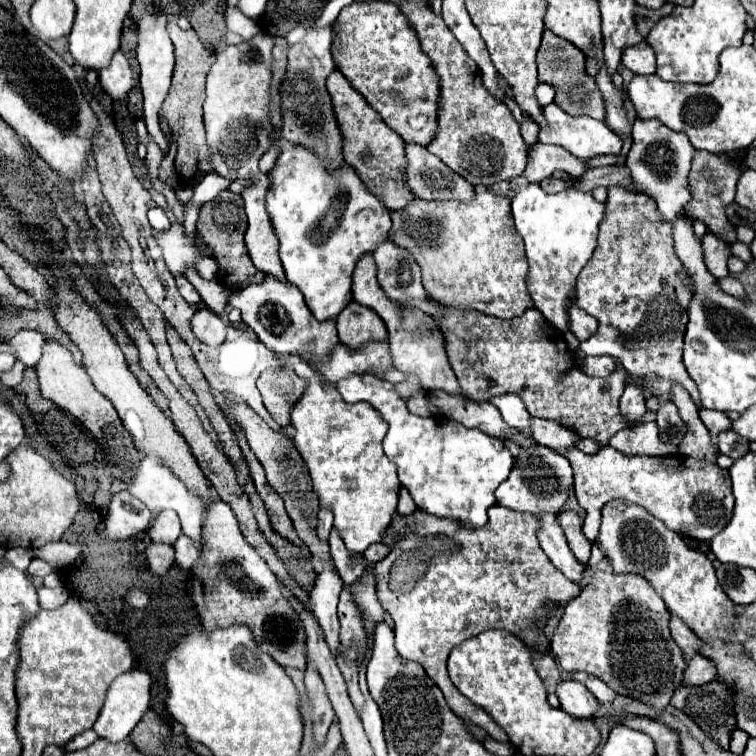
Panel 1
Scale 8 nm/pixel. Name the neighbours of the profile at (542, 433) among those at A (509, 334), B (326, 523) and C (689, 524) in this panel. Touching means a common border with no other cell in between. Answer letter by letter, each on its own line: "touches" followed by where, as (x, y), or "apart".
A: touches (559, 423)
B: apart
C: touches (569, 450)

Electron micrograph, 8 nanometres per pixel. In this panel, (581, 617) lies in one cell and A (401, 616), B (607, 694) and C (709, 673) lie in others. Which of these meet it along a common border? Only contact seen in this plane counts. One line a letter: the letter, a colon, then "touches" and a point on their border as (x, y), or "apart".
A: touches (575, 596)
B: touches (598, 678)
C: touches (683, 673)

